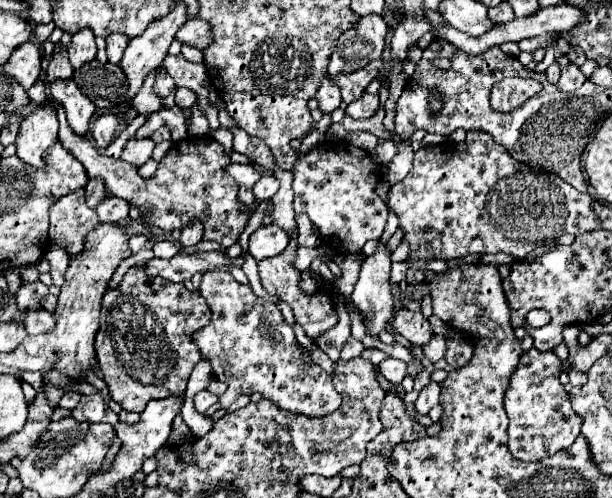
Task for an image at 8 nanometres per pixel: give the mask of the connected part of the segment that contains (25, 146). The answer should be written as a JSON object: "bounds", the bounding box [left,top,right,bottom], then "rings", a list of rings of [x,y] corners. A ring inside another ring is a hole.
{"bounds":[16,103,58,167],"rings":[[[44,103],[28,117],[24,117],[20,125],[16,137],[18,157],[32,167],[44,167],[44,155],[48,147],[52,147],[52,143],[56,141],[58,141],[58,119],[52,105]]]}

